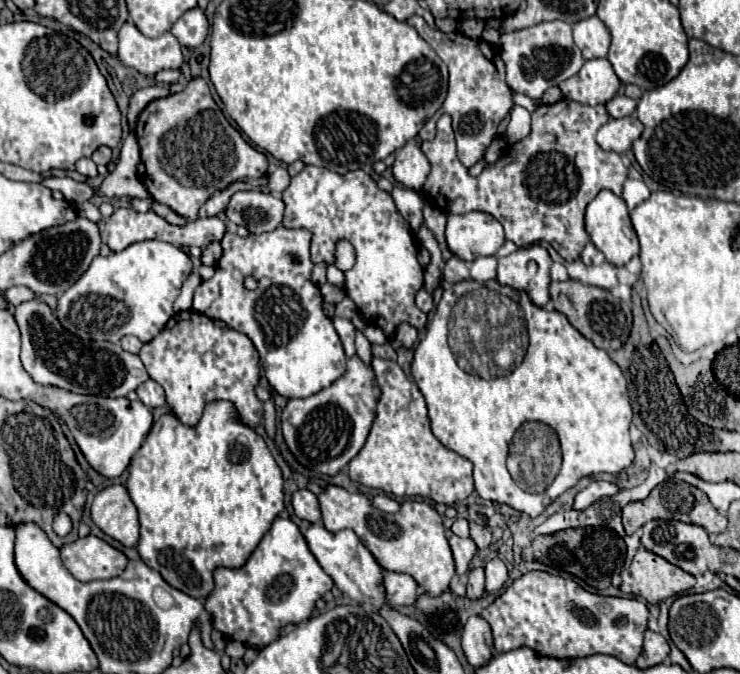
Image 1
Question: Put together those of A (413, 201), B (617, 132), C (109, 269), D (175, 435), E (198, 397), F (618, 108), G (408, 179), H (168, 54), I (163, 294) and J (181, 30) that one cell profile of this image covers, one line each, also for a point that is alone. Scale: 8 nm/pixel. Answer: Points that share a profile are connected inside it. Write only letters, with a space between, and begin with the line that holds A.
A
B
C I
D
E
F
G
H
J

